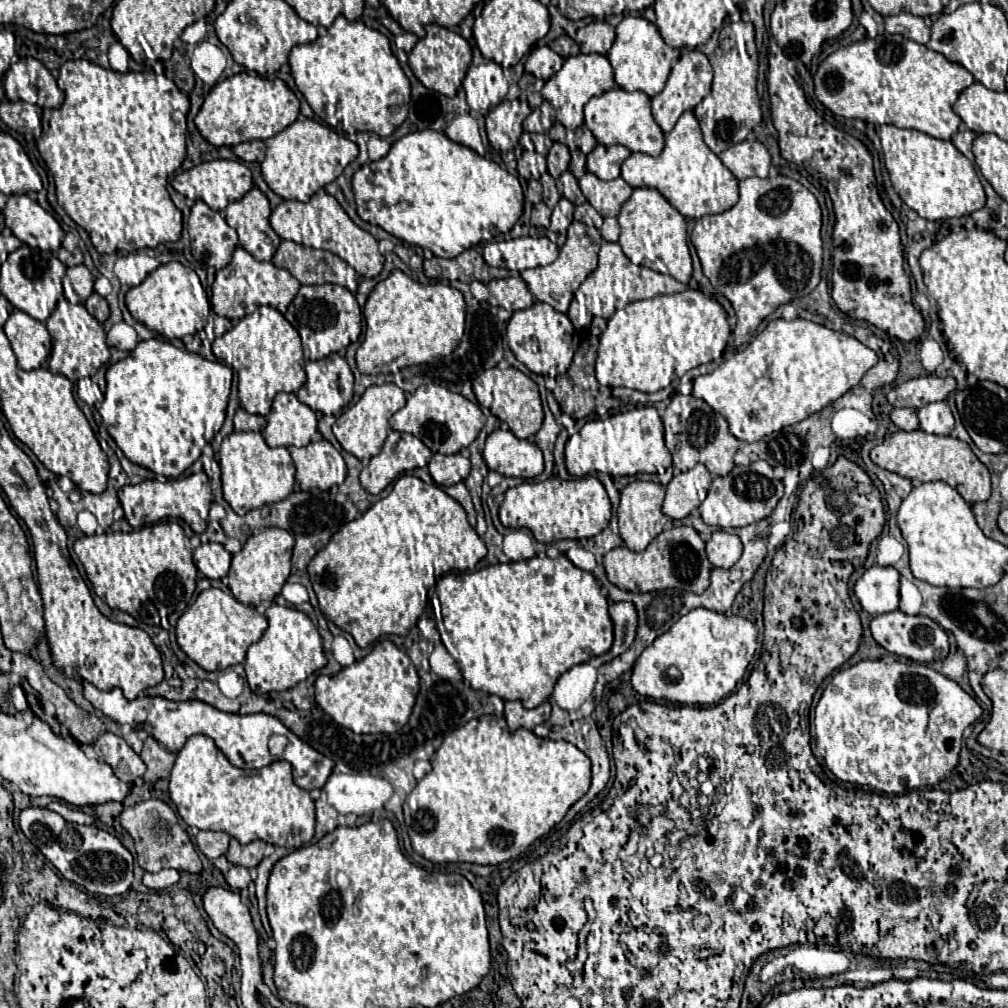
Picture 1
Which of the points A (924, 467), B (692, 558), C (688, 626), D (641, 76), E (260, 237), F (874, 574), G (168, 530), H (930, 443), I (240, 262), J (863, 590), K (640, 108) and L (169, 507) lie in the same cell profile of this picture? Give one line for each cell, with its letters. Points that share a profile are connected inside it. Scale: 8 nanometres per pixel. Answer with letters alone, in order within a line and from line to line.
A H
B
C
D
E
F J
G
I
K
L

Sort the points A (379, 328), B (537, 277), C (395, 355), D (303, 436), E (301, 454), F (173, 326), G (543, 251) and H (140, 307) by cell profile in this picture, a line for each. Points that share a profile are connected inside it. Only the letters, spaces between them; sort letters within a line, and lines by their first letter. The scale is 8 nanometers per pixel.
A C
B
D
E
F H
G

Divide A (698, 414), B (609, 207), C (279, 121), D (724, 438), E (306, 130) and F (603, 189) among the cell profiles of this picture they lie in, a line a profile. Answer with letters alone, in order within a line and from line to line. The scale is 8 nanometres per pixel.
A D
B F
C
E

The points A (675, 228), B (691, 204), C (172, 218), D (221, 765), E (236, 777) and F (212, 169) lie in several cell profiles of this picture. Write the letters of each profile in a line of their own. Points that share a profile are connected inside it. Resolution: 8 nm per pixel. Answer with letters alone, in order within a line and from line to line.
A
B
C
D E
F

